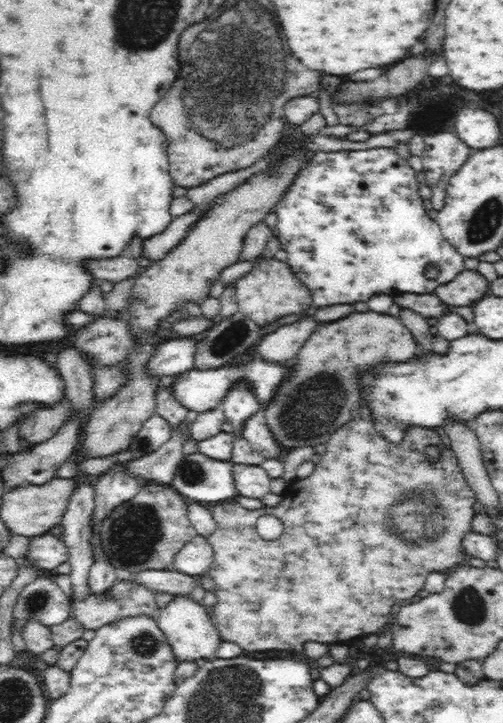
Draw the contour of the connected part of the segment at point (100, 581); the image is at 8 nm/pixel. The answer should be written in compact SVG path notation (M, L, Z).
M96 527L94 528L94 537L91 538L91 544L94 544L93 557L94 562L89 574L90 596L102 596L106 590L112 588L119 579L119 572L114 566L110 565L110 561L99 546Z

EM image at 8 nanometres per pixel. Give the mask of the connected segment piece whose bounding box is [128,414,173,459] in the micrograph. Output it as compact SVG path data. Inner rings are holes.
M156 414L152 415L136 433L128 450L137 459L145 454L152 454L171 438L173 428L167 420Z

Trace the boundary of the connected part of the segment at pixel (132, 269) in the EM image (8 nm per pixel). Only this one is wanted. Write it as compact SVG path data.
M119 257L109 259L96 259L88 261L86 264L87 271L93 274L98 281L110 280L110 282L120 282L128 278L128 276L140 276L136 274L140 268L144 266L144 262L134 257Z

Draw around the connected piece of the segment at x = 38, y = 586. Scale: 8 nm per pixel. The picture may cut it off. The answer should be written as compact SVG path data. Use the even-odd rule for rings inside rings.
M40 576L21 590L13 609L13 626L22 632L28 620L37 620L50 628L71 617L71 606L54 578Z

